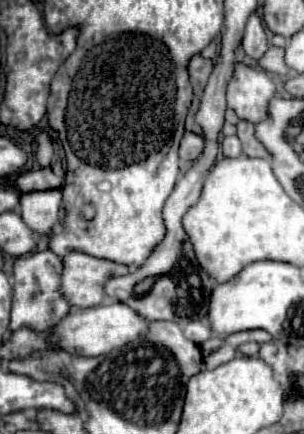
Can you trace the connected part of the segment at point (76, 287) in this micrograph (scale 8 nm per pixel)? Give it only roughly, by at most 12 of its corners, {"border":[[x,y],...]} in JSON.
{"border":[[82,252],[64,256],[62,294],[76,308],[106,300],[130,268]]}

